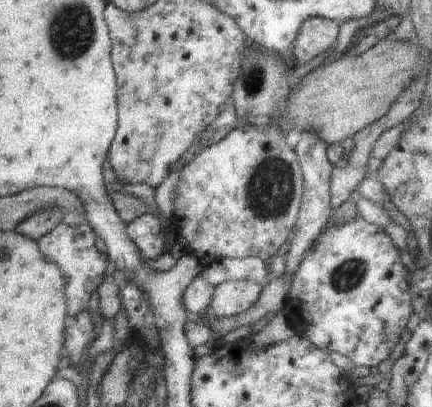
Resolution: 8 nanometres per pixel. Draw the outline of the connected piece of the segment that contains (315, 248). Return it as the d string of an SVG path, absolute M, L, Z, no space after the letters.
M358 215L351 220L347 220L347 222L343 222L343 224L328 224L323 232L321 232L321 235L317 236L317 240L313 242L313 245L303 255L299 270L294 274L286 297L287 304L285 305L284 313L295 335L307 338L307 340L310 340L317 348L323 350L323 352L339 352L339 354L347 356L357 366L368 366L371 368L371 366L377 366L380 362L389 358L389 354L391 354L393 348L399 342L401 334L407 326L409 316L414 313L411 302L410 272L401 263L399 253L400 250L393 245L391 237L389 237L389 234L383 228L371 224L367 220L363 220Z

